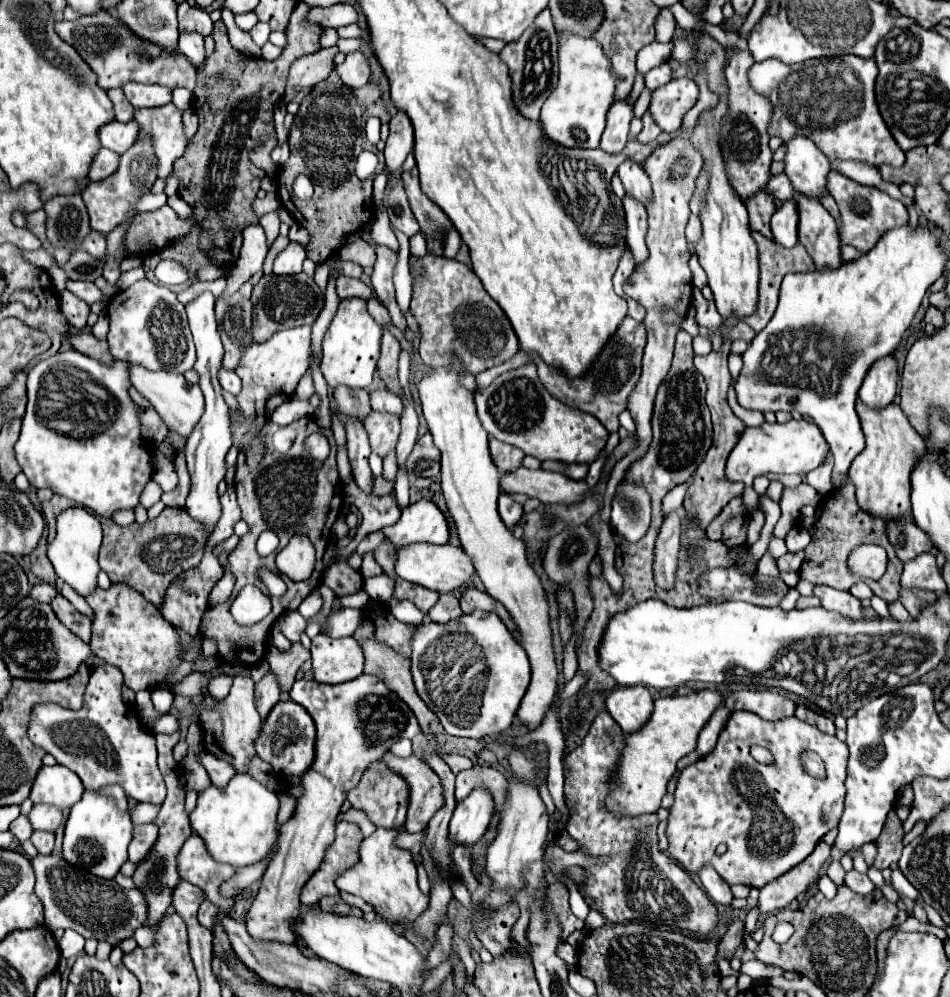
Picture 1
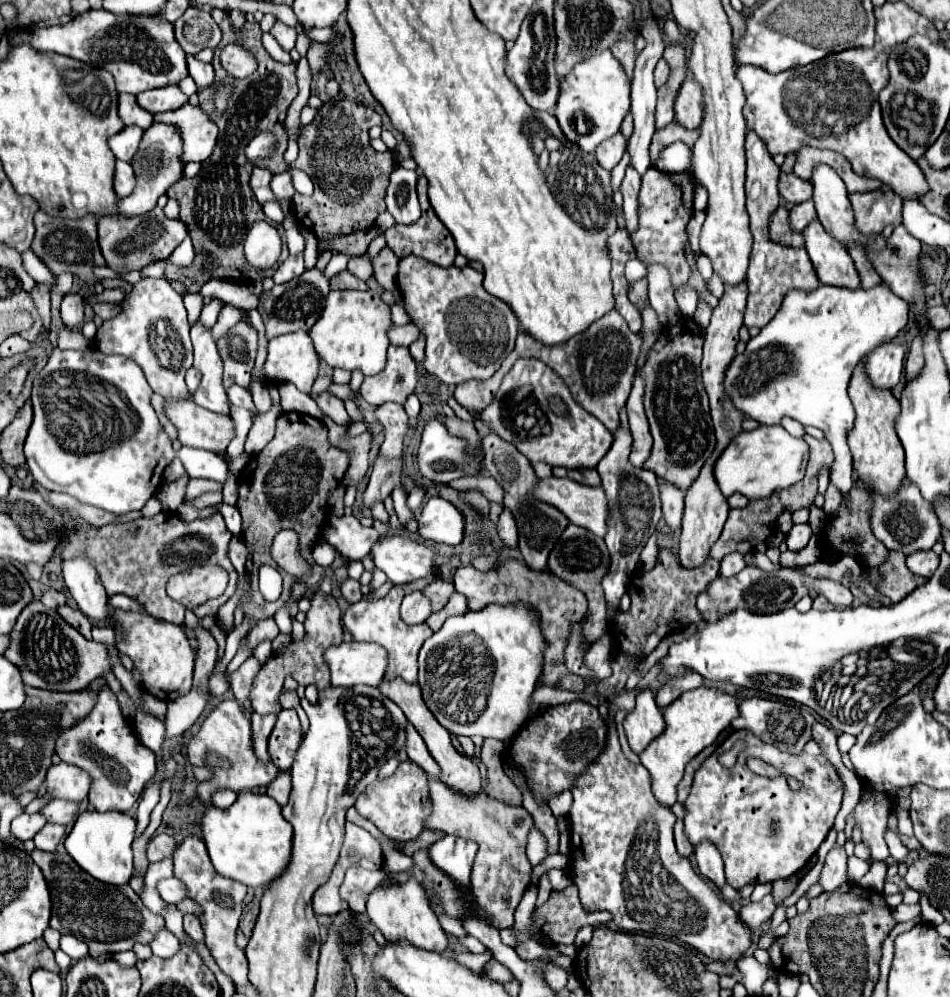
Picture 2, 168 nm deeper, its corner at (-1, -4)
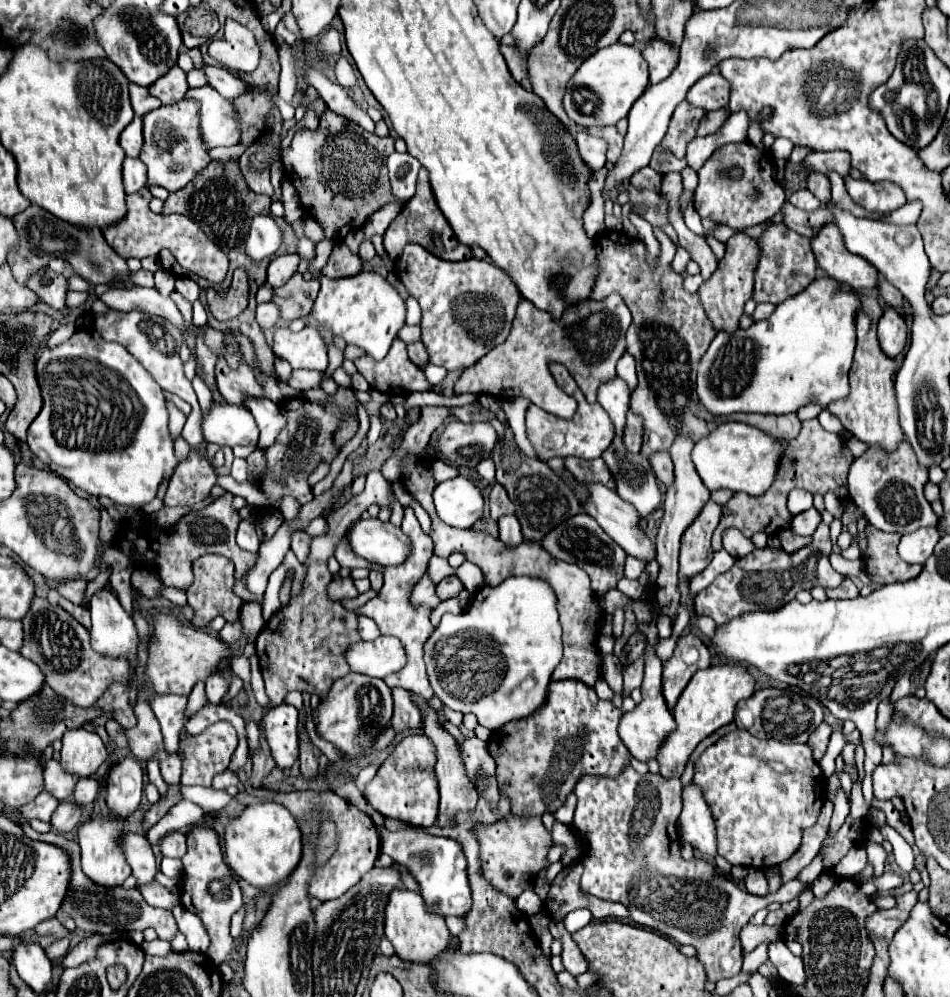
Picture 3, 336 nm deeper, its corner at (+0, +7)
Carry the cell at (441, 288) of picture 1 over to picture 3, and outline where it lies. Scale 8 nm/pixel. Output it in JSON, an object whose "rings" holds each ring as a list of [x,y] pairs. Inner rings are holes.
{"rings":[[[409,243],[405,245],[401,257],[395,261],[397,277],[407,287],[409,295],[415,297],[421,305],[423,317],[421,317],[421,339],[429,351],[429,359],[433,365],[441,365],[447,371],[465,371],[473,367],[481,357],[485,357],[493,347],[501,345],[509,331],[515,317],[515,309],[521,301],[521,293],[515,287],[515,283],[505,277],[505,273],[495,267],[493,263],[479,261],[479,259],[465,259],[459,263],[443,261],[435,255],[431,255],[421,245]]]}

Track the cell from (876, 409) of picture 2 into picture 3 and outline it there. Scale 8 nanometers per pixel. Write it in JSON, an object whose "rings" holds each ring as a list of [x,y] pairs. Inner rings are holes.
{"rings":[[[861,293],[863,309],[859,311],[859,317],[855,321],[857,325],[857,347],[853,357],[853,367],[849,371],[849,385],[851,393],[847,401],[835,401],[835,405],[829,405],[827,409],[843,423],[843,427],[855,435],[859,441],[867,443],[869,447],[881,447],[887,453],[897,451],[899,443],[905,439],[903,431],[899,427],[897,409],[895,409],[895,391],[893,391],[893,379],[897,371],[897,363],[889,357],[883,357],[883,351],[879,349],[877,341],[877,321],[883,315],[883,309],[877,303],[877,297],[869,293]]]}

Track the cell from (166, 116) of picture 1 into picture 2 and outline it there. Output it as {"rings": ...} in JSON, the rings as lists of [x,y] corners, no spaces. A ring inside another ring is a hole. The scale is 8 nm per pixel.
{"rings":[[[184,104],[178,110],[156,114],[154,120],[174,124],[180,130],[184,142],[182,160],[186,162],[204,162],[216,148],[218,128],[214,120],[210,120],[208,112],[204,112],[200,106]]]}

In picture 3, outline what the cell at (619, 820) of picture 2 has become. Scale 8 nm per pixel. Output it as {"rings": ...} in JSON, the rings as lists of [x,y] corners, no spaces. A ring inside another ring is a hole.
{"rings":[[[631,765],[625,767],[617,777],[597,777],[597,775],[585,775],[579,779],[577,787],[575,787],[575,795],[577,795],[577,809],[575,809],[575,819],[573,819],[573,829],[575,833],[579,835],[579,839],[585,843],[585,857],[583,857],[583,867],[585,867],[585,873],[581,877],[581,889],[589,895],[595,895],[599,899],[607,899],[607,901],[619,901],[623,903],[627,909],[629,909],[629,915],[635,923],[639,925],[645,925],[661,935],[667,935],[671,937],[673,941],[681,943],[681,945],[693,945],[697,949],[697,959],[705,965],[707,969],[707,979],[709,981],[719,981],[719,979],[725,979],[725,977],[733,977],[741,971],[743,967],[743,953],[741,953],[741,941],[739,941],[739,933],[741,929],[749,923],[749,919],[763,907],[767,907],[771,903],[771,895],[767,897],[755,897],[755,895],[749,895],[747,891],[741,891],[733,879],[727,879],[723,877],[721,873],[715,871],[715,867],[709,863],[709,861],[703,861],[703,859],[691,859],[691,861],[685,861],[679,853],[679,835],[677,835],[677,825],[675,821],[679,819],[679,813],[681,813],[681,783],[679,779],[665,779],[661,775],[653,775],[653,773],[647,773],[647,775],[641,775],[637,773]]]}

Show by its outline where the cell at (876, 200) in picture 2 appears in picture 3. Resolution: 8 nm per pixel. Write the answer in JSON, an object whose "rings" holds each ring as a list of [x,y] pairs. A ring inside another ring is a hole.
{"rings":[[[845,177],[845,187],[851,199],[867,213],[891,213],[907,203],[903,189],[891,181],[871,183],[867,179]]]}

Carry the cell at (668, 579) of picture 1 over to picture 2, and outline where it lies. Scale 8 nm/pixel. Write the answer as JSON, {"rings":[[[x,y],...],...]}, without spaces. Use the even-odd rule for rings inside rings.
{"rings":[[[660,482],[660,496],[662,496],[662,514],[666,524],[672,530],[678,530],[684,514],[684,492],[674,484]]]}

